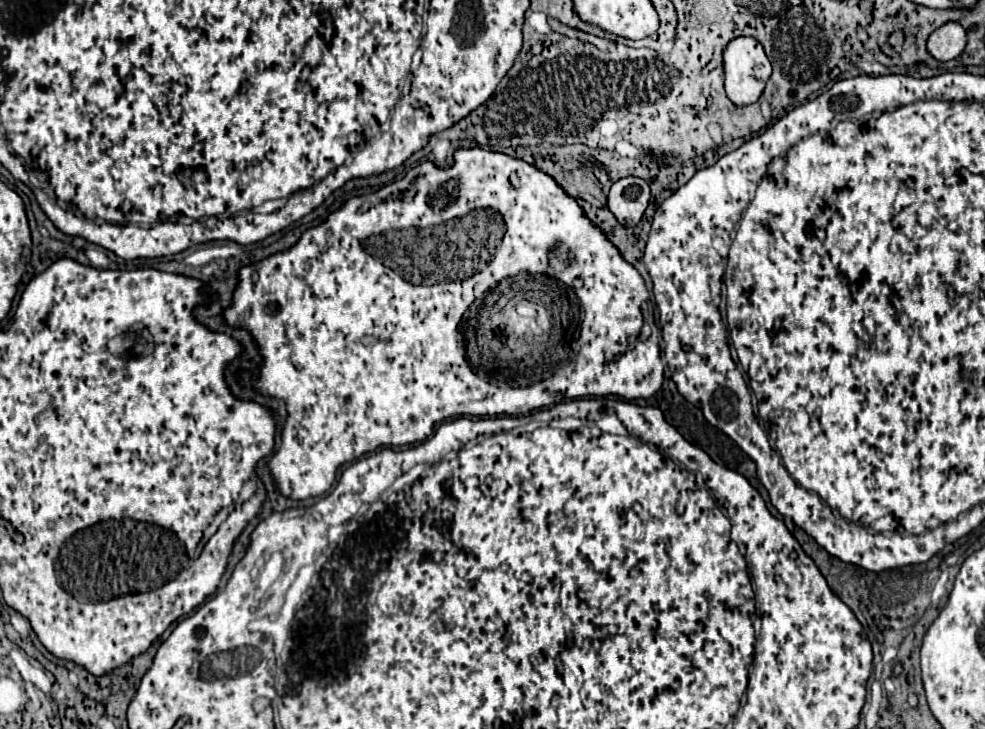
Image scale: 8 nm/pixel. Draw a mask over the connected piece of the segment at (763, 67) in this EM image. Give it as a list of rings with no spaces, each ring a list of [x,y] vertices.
[[[738,37],[724,51],[726,93],[738,107],[752,105],[760,99],[770,77],[770,61],[756,39]]]

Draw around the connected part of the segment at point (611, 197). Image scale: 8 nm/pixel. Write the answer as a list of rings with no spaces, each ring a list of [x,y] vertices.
[[[624,177],[616,181],[608,193],[608,209],[624,227],[634,227],[642,219],[650,201],[648,181]]]

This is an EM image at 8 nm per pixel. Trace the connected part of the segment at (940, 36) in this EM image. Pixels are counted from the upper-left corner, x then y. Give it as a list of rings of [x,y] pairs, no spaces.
[[[946,23],[928,37],[928,53],[938,61],[958,57],[966,47],[966,31],[960,23]]]

